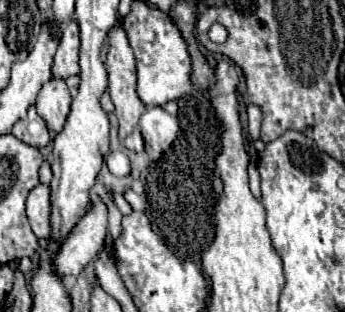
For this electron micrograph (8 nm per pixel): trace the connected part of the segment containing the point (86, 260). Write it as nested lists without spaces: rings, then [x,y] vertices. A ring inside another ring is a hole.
[[[91,197],[91,209],[77,223],[71,235],[61,243],[61,249],[53,261],[59,275],[79,275],[103,249],[107,235],[107,203],[99,197]]]

